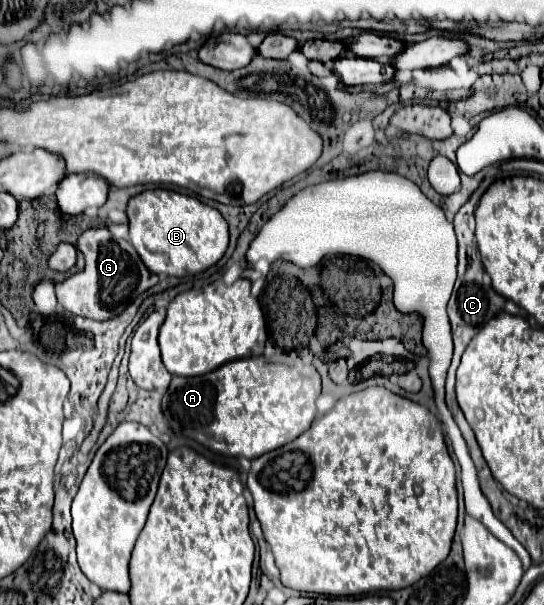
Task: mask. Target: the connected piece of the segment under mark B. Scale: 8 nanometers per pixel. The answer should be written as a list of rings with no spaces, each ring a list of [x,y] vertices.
[[[144,190],[130,198],[128,208],[130,242],[140,254],[146,268],[154,274],[190,276],[214,266],[228,248],[228,224],[222,214],[202,204],[198,198],[172,190]]]

